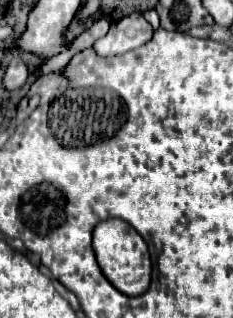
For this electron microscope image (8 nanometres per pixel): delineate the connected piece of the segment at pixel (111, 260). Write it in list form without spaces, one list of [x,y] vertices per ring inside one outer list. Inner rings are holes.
[[[105,220],[93,230],[93,250],[107,280],[126,296],[136,297],[147,292],[151,282],[151,258],[145,240],[125,220]]]

